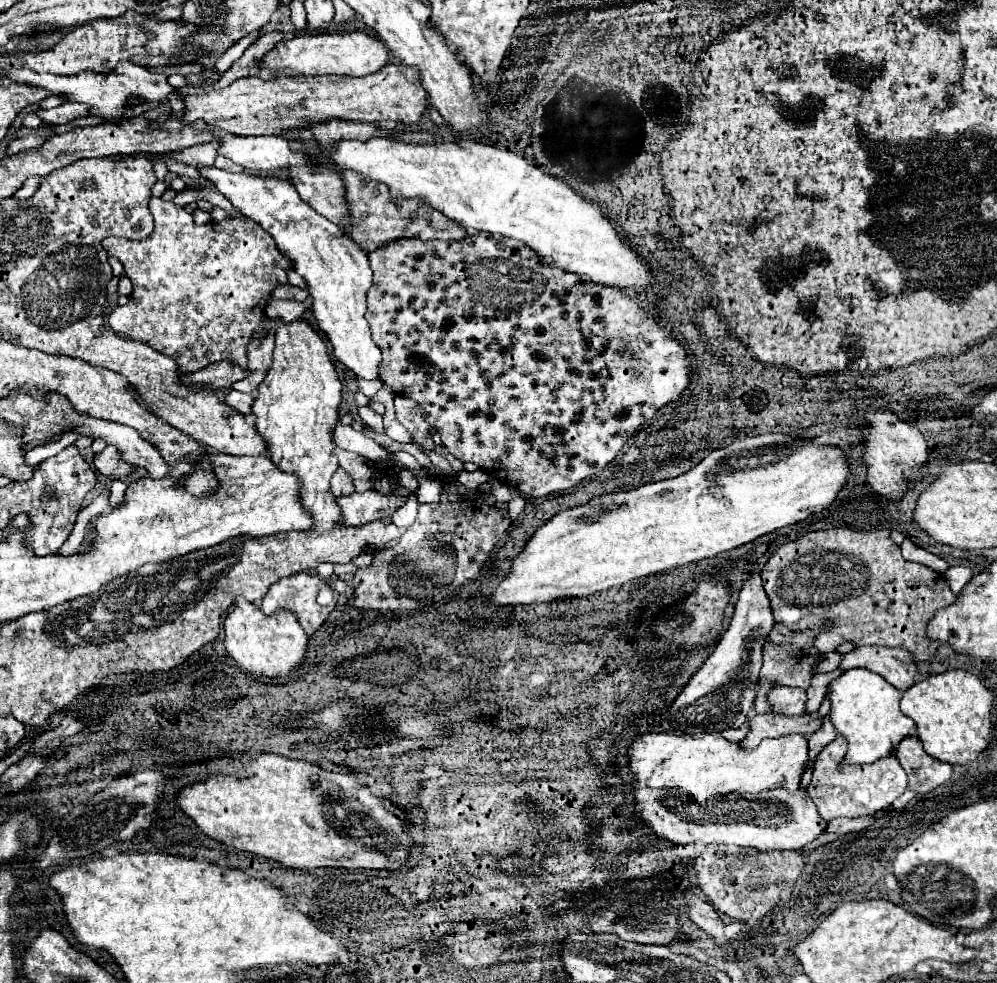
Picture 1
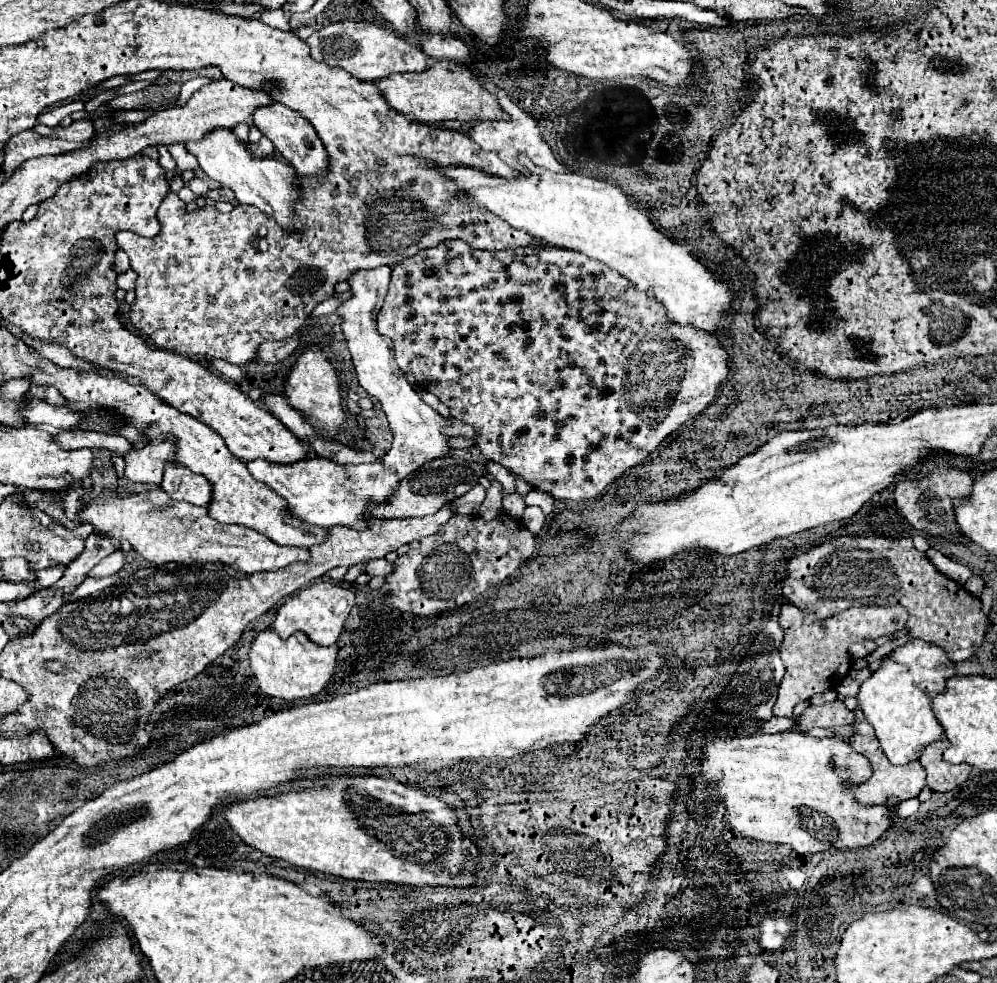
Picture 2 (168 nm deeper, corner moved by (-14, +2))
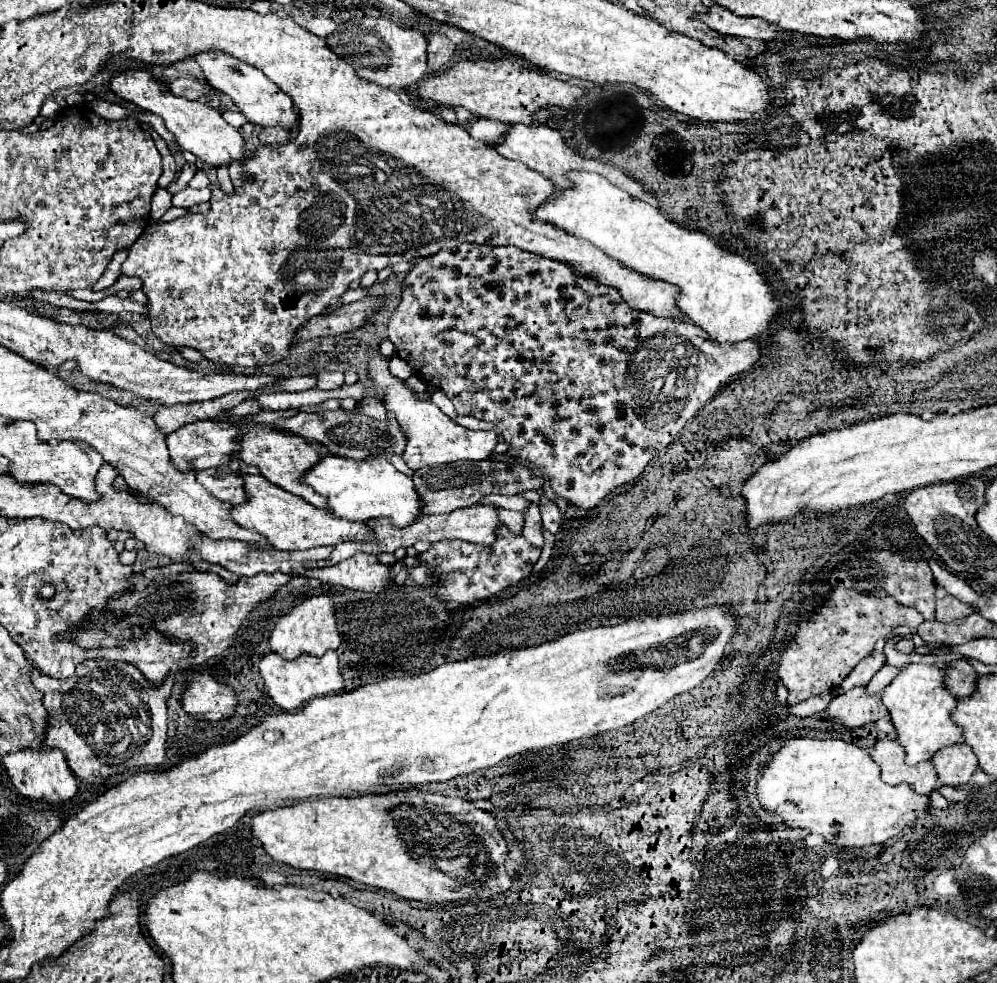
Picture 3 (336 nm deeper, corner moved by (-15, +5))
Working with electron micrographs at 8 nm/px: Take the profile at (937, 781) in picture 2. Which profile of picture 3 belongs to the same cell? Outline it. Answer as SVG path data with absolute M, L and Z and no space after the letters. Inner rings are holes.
M955 743L955 745L939 749L933 755L931 763L937 771L939 783L953 785L953 787L969 783L971 775L979 769L977 757L973 755L971 747L967 747L965 743Z

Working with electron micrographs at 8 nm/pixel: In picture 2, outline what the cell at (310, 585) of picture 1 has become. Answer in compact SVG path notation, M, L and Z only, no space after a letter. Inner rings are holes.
M318 582L314 586L300 590L294 596L288 596L282 602L282 606L278 608L272 628L280 638L288 638L294 632L302 632L318 646L332 646L332 644L336 644L352 606L354 606L352 590L346 590L346 588L342 588L338 584L330 584L330 582Z

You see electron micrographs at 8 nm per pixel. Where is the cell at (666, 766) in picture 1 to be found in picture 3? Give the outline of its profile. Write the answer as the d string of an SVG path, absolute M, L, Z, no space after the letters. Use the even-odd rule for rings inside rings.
M783 739L779 751L773 753L773 759L769 759L759 773L761 776L755 783L755 795L765 809L781 817L787 829L805 829L809 833L819 833L825 837L827 843L833 843L837 847L863 847L885 843L887 839L895 837L903 827L911 825L915 821L915 813L925 811L929 801L927 795L917 795L905 783L895 787L883 783L879 777L881 769L871 759L869 751L843 739Z

